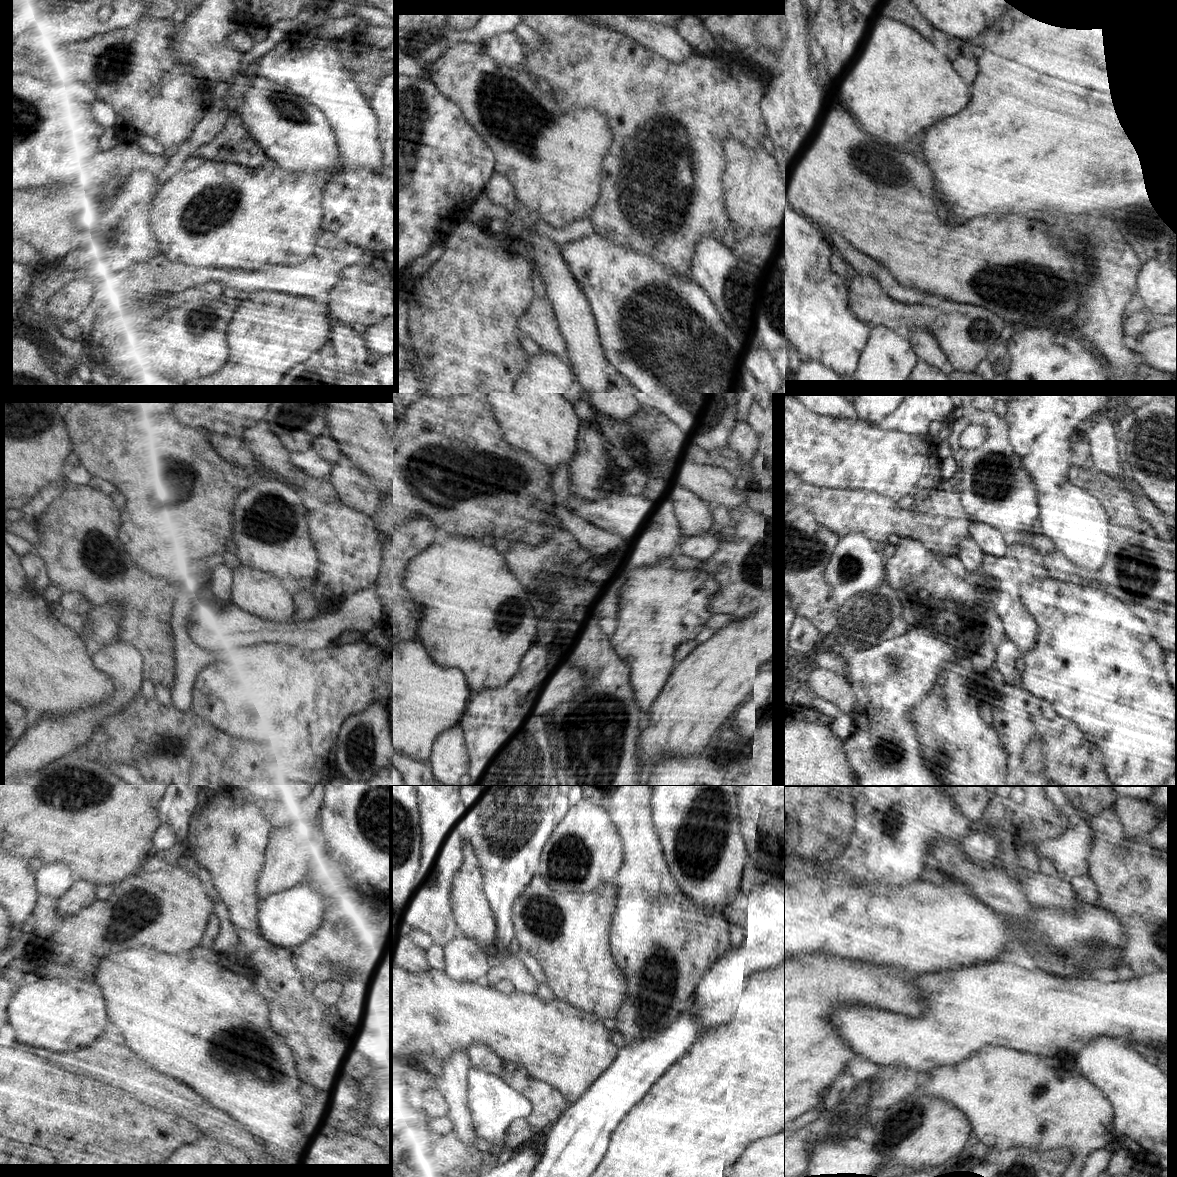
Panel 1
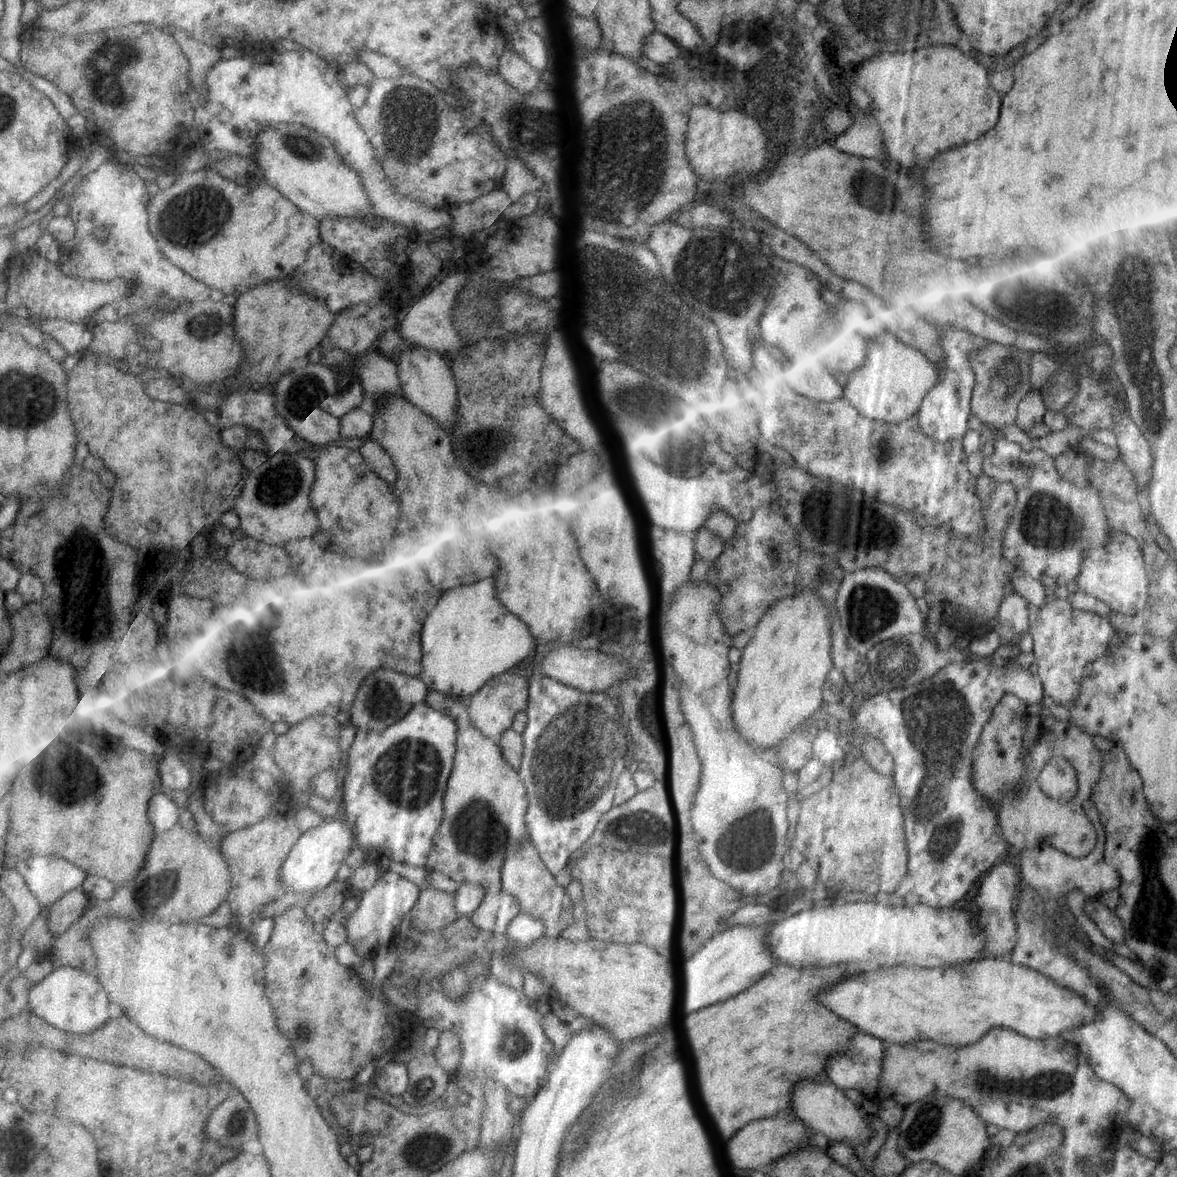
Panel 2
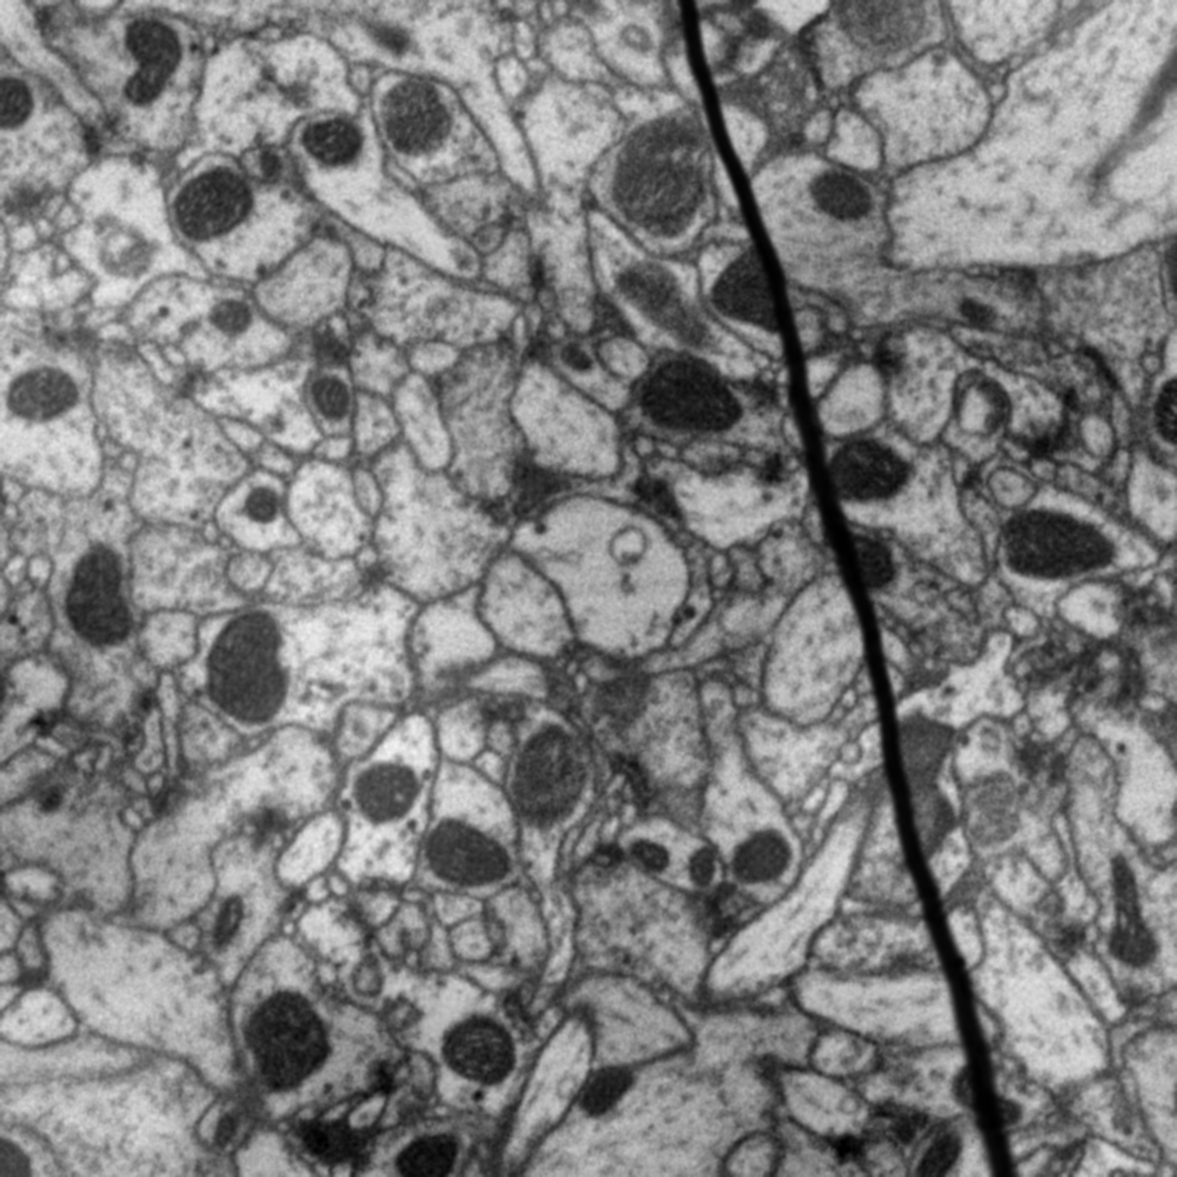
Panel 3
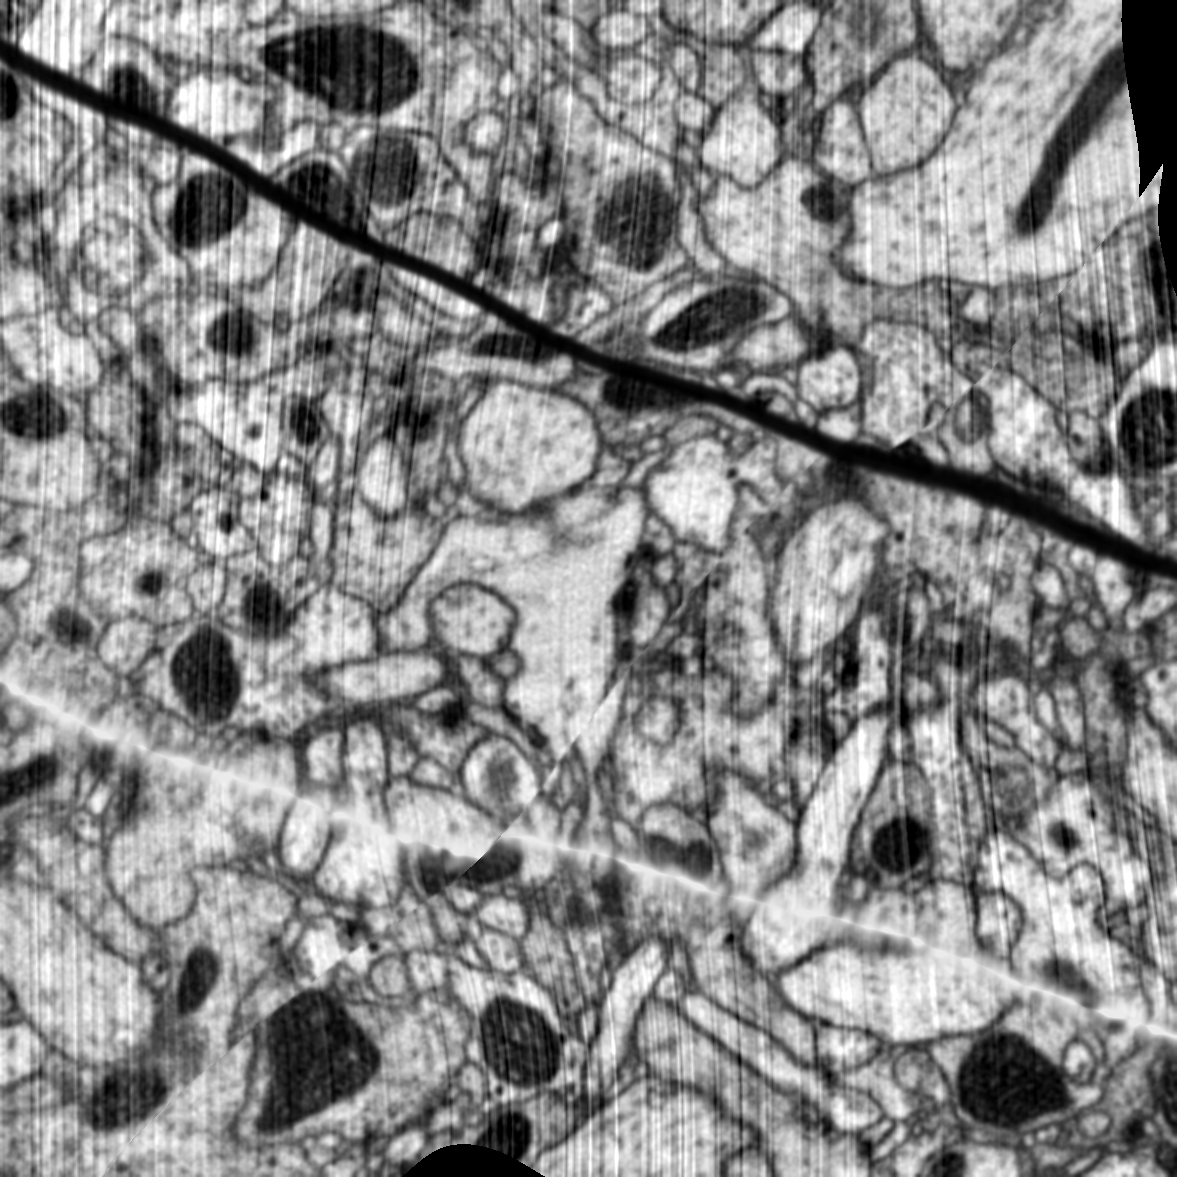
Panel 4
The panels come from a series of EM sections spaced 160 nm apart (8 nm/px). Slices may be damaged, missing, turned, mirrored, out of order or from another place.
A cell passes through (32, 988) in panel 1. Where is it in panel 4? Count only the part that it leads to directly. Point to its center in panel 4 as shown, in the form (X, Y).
(6, 1055)

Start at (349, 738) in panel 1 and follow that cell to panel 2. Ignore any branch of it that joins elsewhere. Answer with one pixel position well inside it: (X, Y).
(387, 697)

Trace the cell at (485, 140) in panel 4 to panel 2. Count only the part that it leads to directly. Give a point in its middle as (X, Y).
(516, 70)

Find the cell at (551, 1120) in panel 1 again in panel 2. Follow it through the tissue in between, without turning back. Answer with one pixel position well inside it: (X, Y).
(562, 1025)

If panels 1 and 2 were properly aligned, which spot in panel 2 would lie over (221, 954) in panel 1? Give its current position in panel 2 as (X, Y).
(231, 926)

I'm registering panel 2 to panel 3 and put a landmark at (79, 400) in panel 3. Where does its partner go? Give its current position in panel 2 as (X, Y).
(61, 417)

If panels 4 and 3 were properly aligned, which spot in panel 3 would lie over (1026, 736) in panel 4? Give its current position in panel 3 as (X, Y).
(1011, 765)

